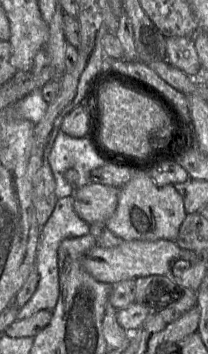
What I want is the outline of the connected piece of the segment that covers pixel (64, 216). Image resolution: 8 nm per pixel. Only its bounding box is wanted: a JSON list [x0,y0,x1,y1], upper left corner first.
[17,196,90,320]

